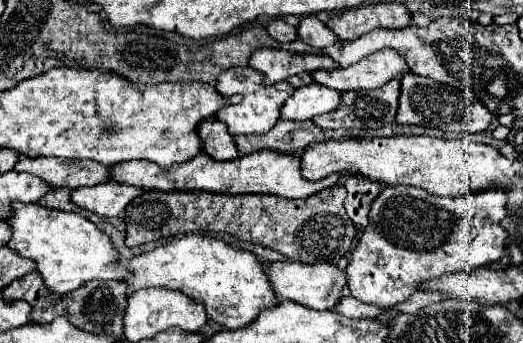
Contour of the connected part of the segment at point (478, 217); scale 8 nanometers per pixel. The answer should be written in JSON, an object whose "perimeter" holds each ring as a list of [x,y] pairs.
{"perimeter":[[[387,186],[371,204],[369,226],[361,236],[359,244],[351,252],[351,262],[347,266],[347,286],[353,298],[373,304],[377,308],[393,310],[397,304],[405,302],[425,280],[441,278],[443,274],[471,272],[473,268],[483,268],[497,262],[505,254],[507,232],[499,226],[501,218],[507,214],[507,198],[501,190],[487,190],[469,196],[443,198],[433,196],[415,186]]]}

